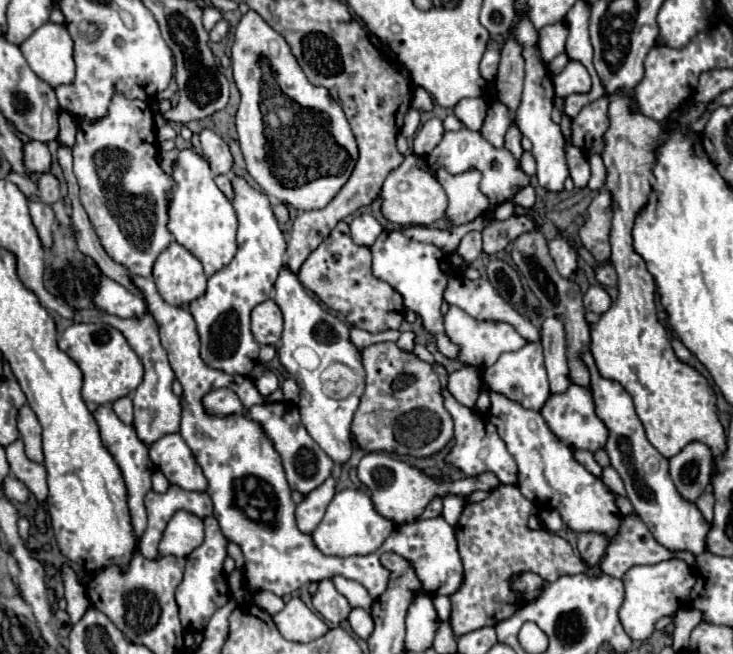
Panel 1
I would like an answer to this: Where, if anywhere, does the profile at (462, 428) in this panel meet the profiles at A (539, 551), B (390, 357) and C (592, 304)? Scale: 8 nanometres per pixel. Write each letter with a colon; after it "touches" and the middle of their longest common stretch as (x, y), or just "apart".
A: touches (508, 484)
B: touches (448, 412)
C: apart

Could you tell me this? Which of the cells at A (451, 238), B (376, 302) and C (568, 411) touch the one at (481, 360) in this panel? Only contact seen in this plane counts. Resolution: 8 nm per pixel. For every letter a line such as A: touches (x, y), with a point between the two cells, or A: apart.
A: apart
B: apart
C: apart

